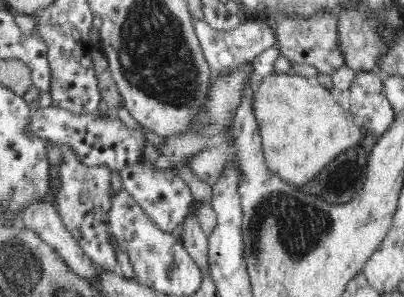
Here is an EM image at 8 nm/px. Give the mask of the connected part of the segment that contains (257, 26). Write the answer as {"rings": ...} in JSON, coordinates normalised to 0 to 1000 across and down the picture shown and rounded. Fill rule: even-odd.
{"rings":[[[604,61],[597,84],[569,108],[550,114],[530,101],[507,67],[478,64],[485,98],[485,125],[495,138],[495,155],[505,178],[510,205],[522,226],[522,239],[540,259],[559,259],[564,246],[584,239],[582,232],[599,209],[624,209],[626,199],[683,152],[686,111],[658,71],[619,67]]]}

